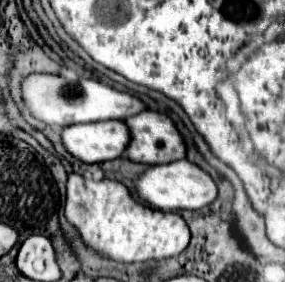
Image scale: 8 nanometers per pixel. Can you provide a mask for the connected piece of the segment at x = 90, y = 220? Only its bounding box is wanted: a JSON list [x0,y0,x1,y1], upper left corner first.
[64,173,190,263]

